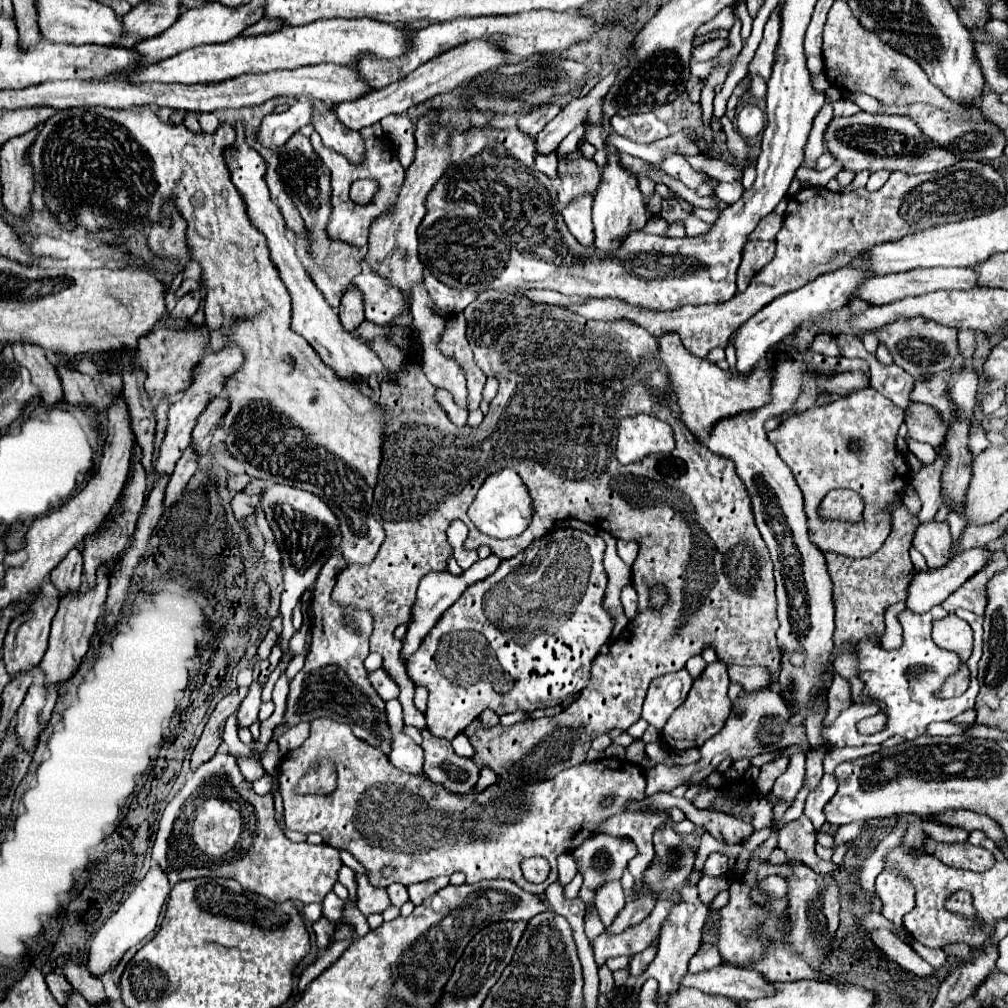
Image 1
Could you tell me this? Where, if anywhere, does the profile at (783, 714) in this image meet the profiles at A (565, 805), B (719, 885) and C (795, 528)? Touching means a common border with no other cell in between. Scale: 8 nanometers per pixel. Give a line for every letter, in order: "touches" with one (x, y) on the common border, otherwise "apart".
A: touches (646, 783)
B: apart
C: touches (790, 704)

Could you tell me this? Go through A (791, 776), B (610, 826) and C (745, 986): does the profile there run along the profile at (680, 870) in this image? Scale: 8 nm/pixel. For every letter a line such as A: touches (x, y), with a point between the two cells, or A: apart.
A: apart
B: touches (653, 847)
C: apart

